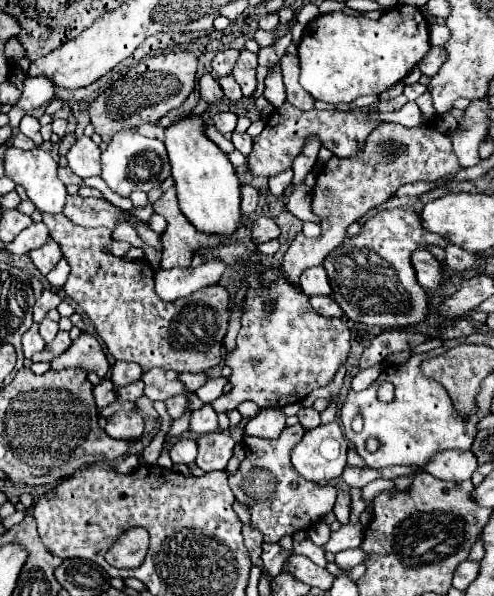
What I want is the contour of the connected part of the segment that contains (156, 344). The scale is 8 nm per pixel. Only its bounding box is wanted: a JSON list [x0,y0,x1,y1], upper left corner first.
[43,214,229,372]

